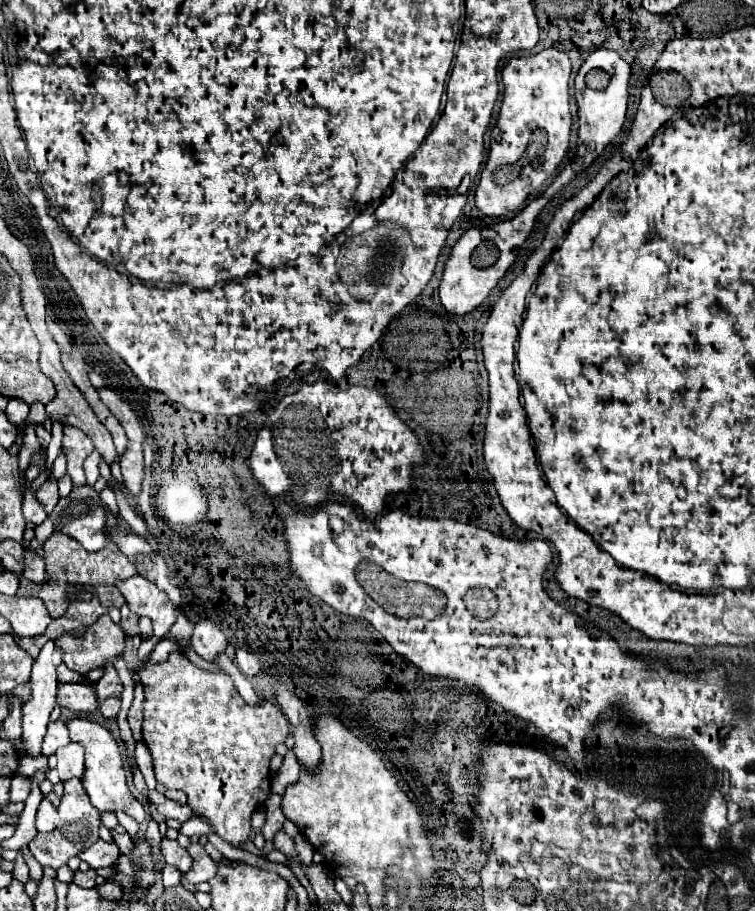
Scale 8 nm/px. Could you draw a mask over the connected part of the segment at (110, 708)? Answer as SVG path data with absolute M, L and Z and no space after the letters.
M109 697L109 699L105 699L105 701L99 705L99 711L103 713L105 719L117 719L119 709L121 709L121 701L119 701L119 697L115 697L115 699Z

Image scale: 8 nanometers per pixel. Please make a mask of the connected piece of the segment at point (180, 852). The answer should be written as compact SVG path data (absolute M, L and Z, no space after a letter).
M163 837L163 841L161 841L161 853L165 857L165 863L177 867L181 873L187 873L191 869L193 859L189 857L189 853L183 847L177 845L177 841L171 841L171 839Z

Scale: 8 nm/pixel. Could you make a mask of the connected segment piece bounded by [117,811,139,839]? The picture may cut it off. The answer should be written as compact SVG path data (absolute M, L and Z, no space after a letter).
M123 811L117 813L117 819L119 819L119 823L125 827L125 831L131 835L131 839L135 839L135 837L137 837L137 831L139 831L139 823L133 821L133 819L131 819L127 813L123 813Z

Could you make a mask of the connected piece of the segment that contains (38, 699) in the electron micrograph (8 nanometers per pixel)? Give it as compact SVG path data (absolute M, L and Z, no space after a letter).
M47 641L33 663L31 701L23 703L23 745L29 757L41 755L41 743L49 723L49 713L57 705L55 701L57 673L51 659L53 651L55 651L53 641Z

